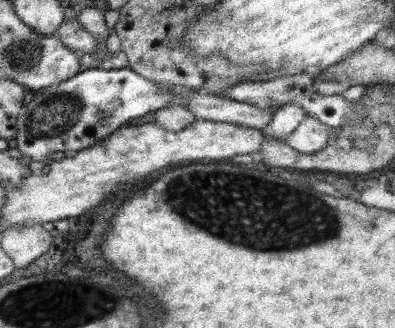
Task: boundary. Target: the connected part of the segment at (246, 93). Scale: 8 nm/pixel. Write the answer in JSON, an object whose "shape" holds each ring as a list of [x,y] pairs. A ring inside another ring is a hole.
{"shape":[[[308,69],[291,76],[270,77],[270,79],[264,81],[246,80],[240,84],[234,84],[232,88],[228,88],[223,93],[223,97],[256,104],[259,109],[271,107],[270,111],[275,111],[284,104],[299,105],[307,113],[307,116],[312,115],[314,119],[322,122],[322,125],[328,125],[330,128],[339,127],[342,122],[361,120],[366,117],[363,107],[355,109],[350,102],[344,100],[340,95],[318,95],[315,93],[313,87],[311,87],[313,77],[313,70]]]}

